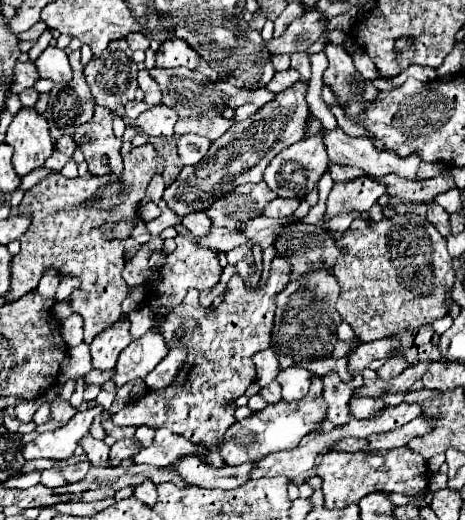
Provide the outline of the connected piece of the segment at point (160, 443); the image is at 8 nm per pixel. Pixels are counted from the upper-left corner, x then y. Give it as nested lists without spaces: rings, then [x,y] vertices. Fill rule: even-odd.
[[[157,429],[153,445],[139,451],[133,457],[133,463],[169,467],[175,459],[185,455],[205,455],[205,447],[193,447],[193,443],[185,441],[181,435],[173,435],[169,429]]]

